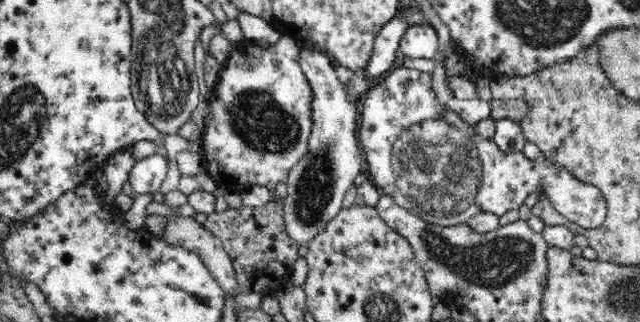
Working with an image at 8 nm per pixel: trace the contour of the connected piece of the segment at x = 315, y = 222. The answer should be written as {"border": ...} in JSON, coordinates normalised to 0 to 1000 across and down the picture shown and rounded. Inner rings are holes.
{"border":[[[472,143],[467,168],[466,196],[492,289],[491,391],[481,429],[480,478],[456,522],[447,556],[450,602],[442,618],[441,658],[452,739],[466,764],[481,764],[536,649],[536,615],[545,578],[553,571],[559,540],[572,534],[572,519],[564,484],[567,466],[559,444],[561,314],[545,301],[541,261],[530,252],[511,171]]]}

